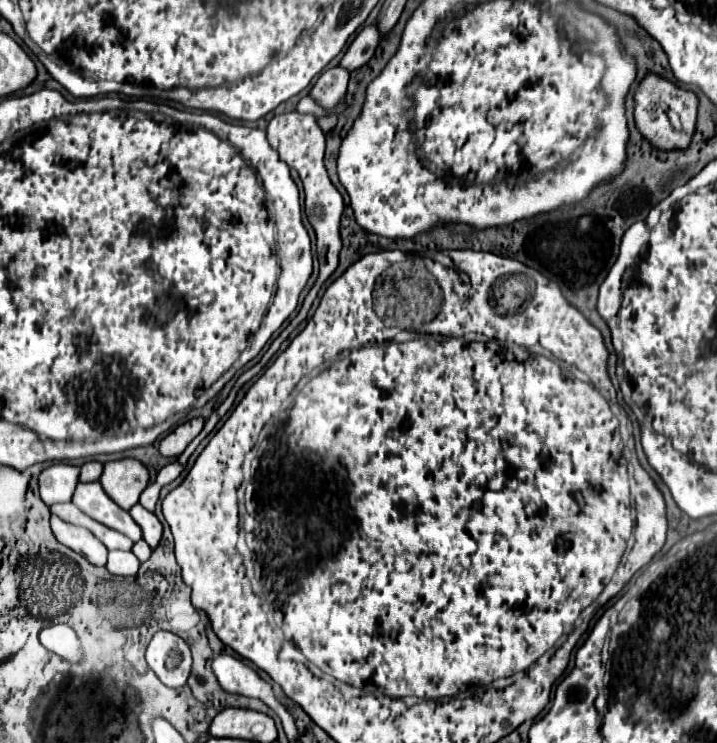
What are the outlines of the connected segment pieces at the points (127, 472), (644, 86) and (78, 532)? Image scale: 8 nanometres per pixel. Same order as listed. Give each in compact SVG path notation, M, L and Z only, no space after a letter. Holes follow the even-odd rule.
M119 459L105 463L99 483L121 509L129 511L139 503L139 495L149 483L149 473L137 459Z
M647 75L635 91L635 123L637 123L639 131L643 133L643 137L651 139L651 143L655 143L657 147L663 147L663 149L687 147L687 143L691 141L691 135L695 131L695 115L697 115L697 95L691 91L679 89L673 83L659 79L657 75ZM663 105L679 115L681 131L677 131L671 125L671 119Z
M55 515L51 517L51 529L59 543L63 543L65 547L83 555L93 565L105 565L107 547L91 531L77 527L77 525L69 525Z

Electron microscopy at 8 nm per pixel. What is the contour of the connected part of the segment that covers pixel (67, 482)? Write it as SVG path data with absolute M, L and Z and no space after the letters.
M55 463L41 471L39 475L39 491L45 505L71 501L75 485L79 477L79 467L67 463Z

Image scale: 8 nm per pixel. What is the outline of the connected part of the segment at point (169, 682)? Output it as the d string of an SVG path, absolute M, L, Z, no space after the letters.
M157 631L147 647L147 663L167 687L183 687L191 673L191 651L179 635Z

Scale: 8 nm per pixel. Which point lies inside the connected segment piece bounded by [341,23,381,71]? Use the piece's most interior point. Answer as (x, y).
(361, 50)

